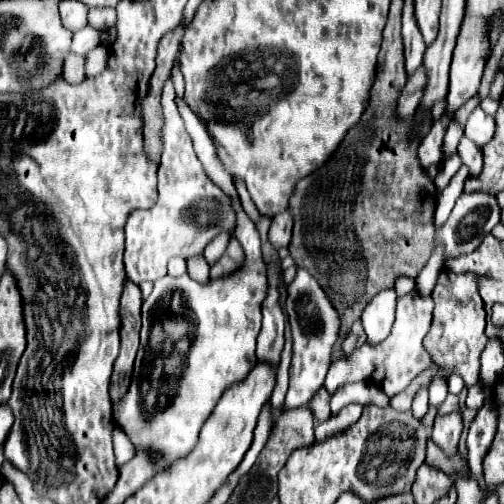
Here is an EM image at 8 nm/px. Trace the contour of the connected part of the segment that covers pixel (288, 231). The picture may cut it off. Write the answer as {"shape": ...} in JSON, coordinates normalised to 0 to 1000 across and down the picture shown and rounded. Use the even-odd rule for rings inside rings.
{"shape":[[[571,419],[544,427],[544,431],[540,431],[536,458],[532,458],[532,474],[536,474],[540,490],[544,490],[544,494],[571,490],[575,470],[579,470],[579,427],[575,427]]]}

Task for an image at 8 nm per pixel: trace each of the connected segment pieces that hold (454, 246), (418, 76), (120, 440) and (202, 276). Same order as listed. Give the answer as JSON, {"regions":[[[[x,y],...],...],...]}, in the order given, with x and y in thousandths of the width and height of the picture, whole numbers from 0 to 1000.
{"regions":[[[[940,379],[940,383],[917,383],[913,395],[905,399],[889,442],[881,442],[881,450],[865,462],[865,482],[881,478],[885,482],[885,510],[897,506],[913,506],[913,502],[933,502],[937,494],[944,494],[944,486],[952,486],[956,470],[964,462],[976,458],[980,446],[992,442],[992,407],[988,395],[968,383],[968,379]]],[[[833,133],[817,153],[810,153],[802,177],[794,181],[794,192],[790,192],[790,200],[786,200],[786,204],[790,204],[790,208],[786,208],[786,232],[790,232],[794,240],[825,224],[829,204],[833,204],[837,173],[841,173],[841,133]]],[[[226,843],[226,851],[222,851],[222,879],[226,879],[226,899],[230,899],[230,923],[234,927],[266,907],[262,879],[254,875],[254,867],[246,863],[246,855],[234,843]]],[[[401,506],[377,510],[377,514],[373,514],[373,546],[377,546],[385,558],[409,565],[409,562],[417,558],[417,526],[413,526],[413,518],[409,518]]]]}

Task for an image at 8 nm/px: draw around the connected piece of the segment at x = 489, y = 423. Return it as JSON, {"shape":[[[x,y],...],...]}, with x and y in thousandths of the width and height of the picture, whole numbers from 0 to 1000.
{"shape":[[[964,800],[940,827],[929,859],[929,923],[940,938],[940,954],[956,950],[956,915],[968,899],[976,867],[984,863],[988,812],[980,800]]]}

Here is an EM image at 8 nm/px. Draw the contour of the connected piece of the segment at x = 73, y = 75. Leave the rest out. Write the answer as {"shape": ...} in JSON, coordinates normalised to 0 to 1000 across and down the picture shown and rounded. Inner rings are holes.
{"shape":[[[137,105],[125,129],[125,155],[139,167],[153,167],[169,157],[169,111]]]}

